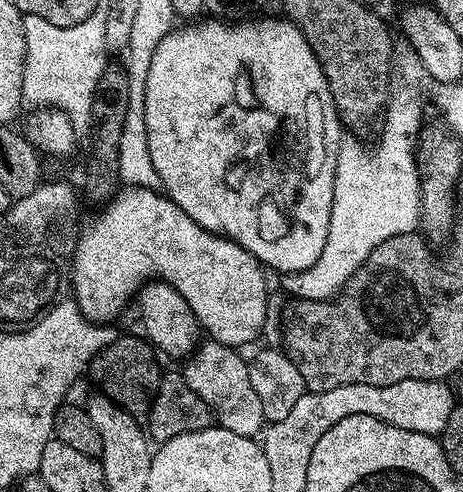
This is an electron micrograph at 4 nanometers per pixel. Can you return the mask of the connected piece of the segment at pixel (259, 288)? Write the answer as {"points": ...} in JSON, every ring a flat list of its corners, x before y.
{"points":[[120,187,106,201,105,207,107,209,103,214,82,225,75,242,75,256,71,260,70,291,84,317,96,323,111,322,130,300,132,303,136,299,143,284,155,277,174,286,185,298,185,302,189,302,189,310,193,310,200,329,210,339,243,350,246,344,253,343,262,334,267,324,268,273,257,257,249,254,249,250,228,236,218,236,215,232,205,230,193,222,193,218,189,218,181,206,152,188]]}

